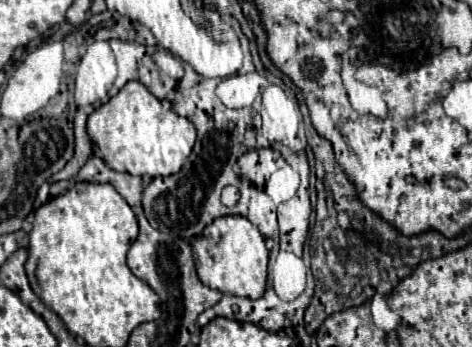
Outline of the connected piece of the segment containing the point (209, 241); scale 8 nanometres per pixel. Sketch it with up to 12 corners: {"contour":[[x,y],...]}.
{"contour":[[226,215],[194,243],[200,281],[258,299],[268,249],[246,217]]}

